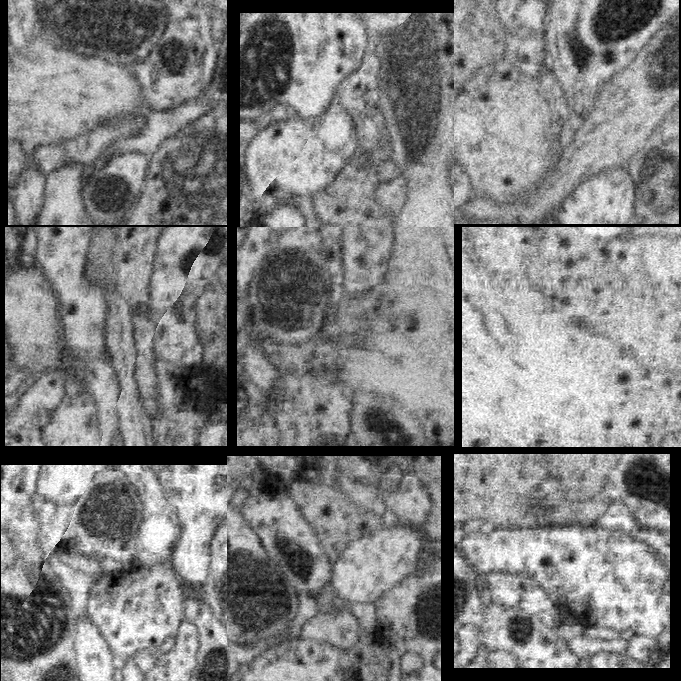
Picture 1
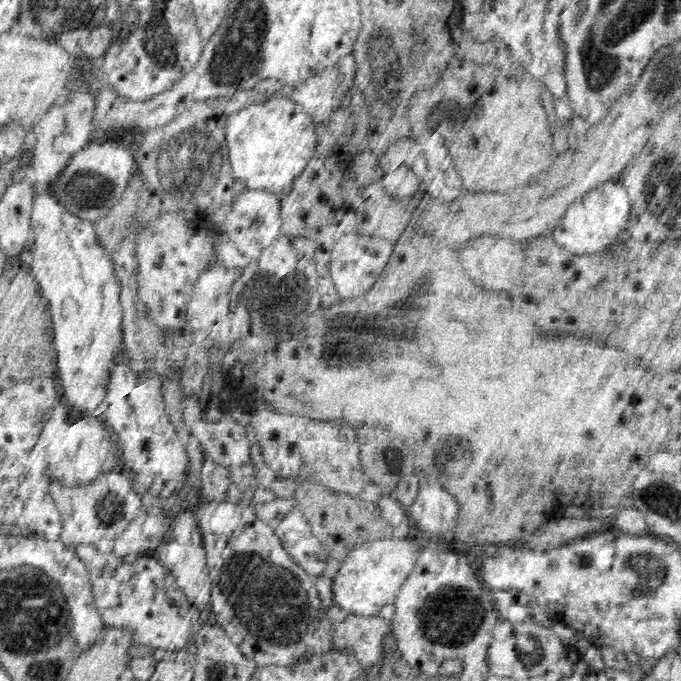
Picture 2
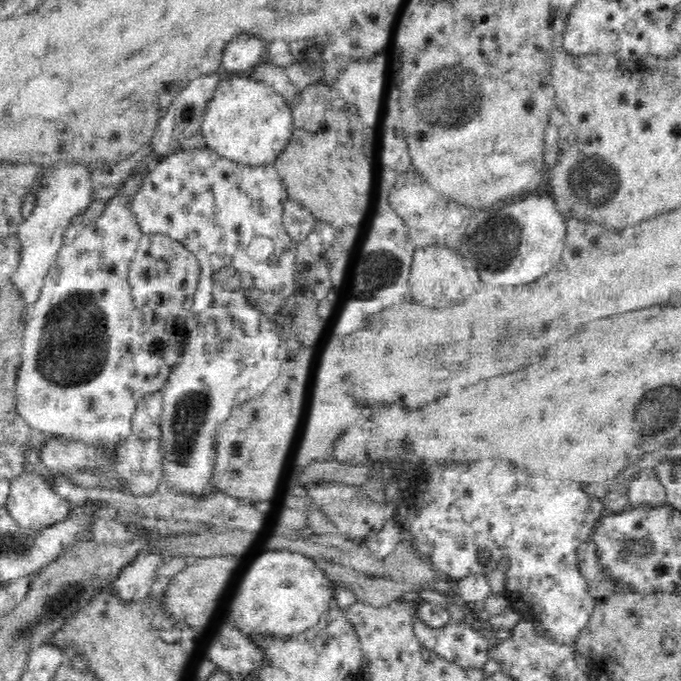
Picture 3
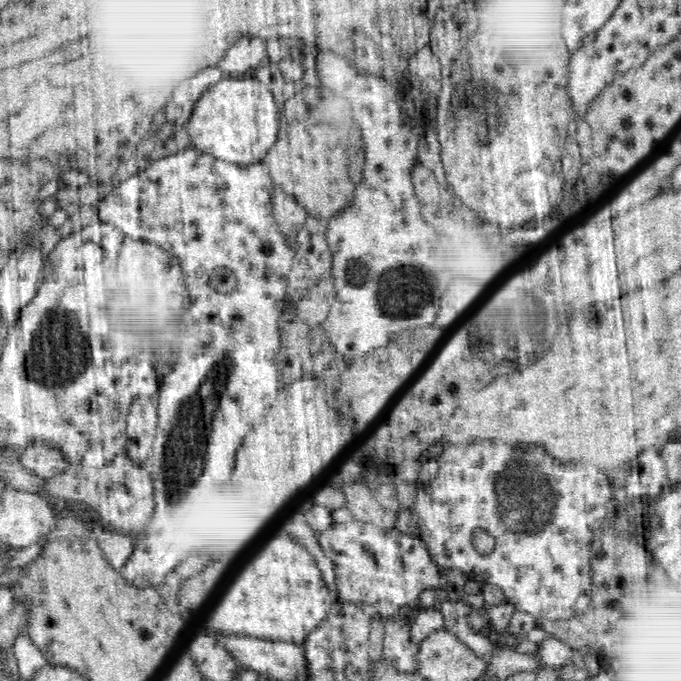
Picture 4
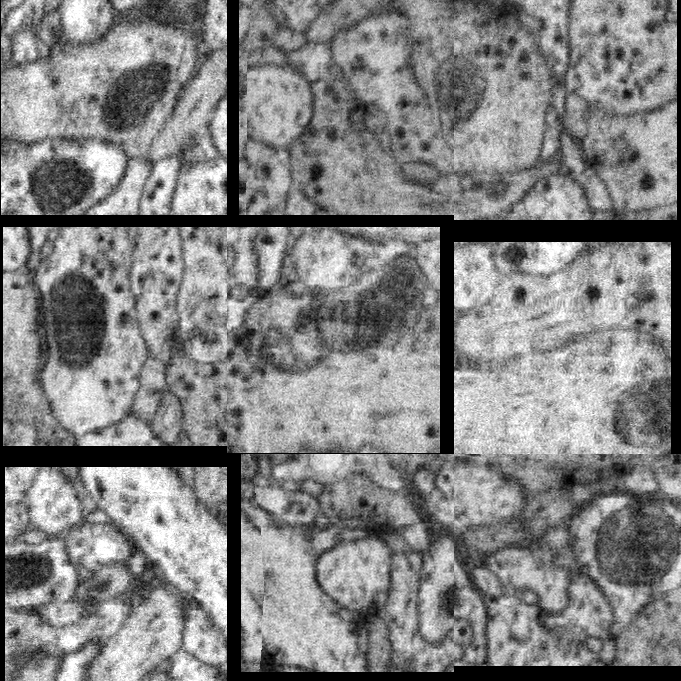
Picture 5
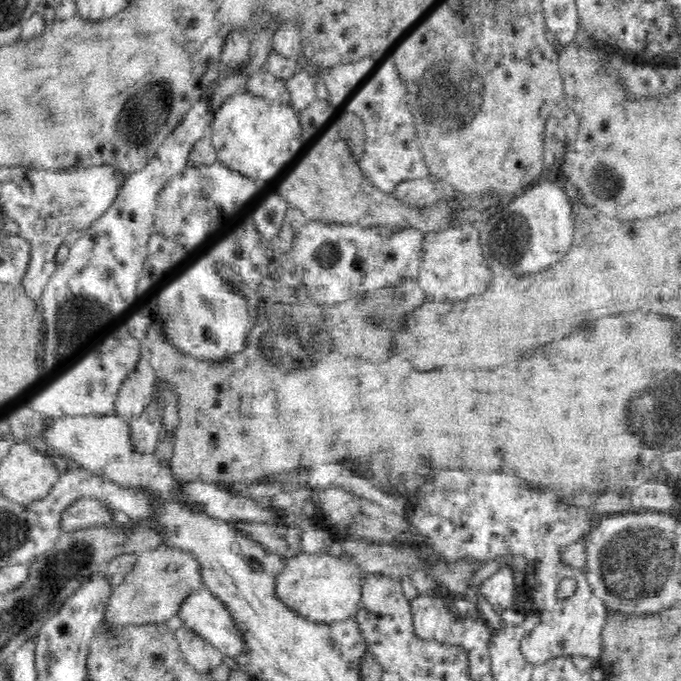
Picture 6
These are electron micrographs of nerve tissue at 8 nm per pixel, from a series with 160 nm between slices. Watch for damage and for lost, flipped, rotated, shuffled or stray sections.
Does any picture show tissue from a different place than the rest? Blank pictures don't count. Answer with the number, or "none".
none

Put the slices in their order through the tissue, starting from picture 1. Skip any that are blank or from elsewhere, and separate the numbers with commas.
1, 2, 5, 6, 3, 4

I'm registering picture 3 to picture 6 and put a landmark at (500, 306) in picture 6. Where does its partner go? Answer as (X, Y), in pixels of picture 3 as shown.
(493, 310)

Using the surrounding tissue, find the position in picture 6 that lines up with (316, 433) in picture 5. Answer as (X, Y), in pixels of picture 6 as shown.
(324, 438)

